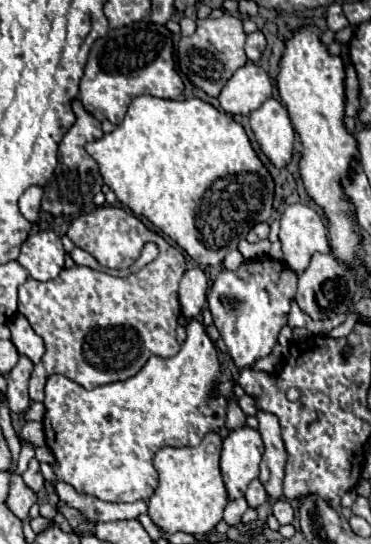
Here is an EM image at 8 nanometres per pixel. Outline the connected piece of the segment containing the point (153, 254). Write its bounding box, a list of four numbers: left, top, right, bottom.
[130,243,158,271]

